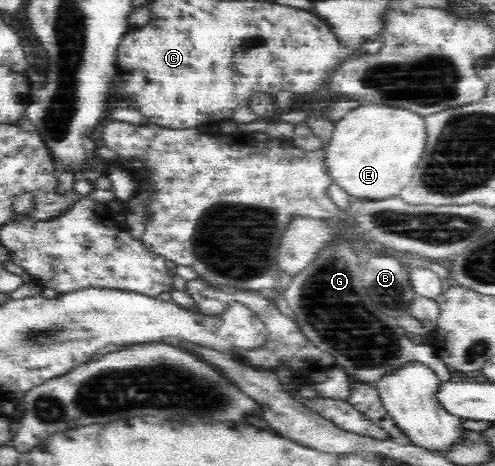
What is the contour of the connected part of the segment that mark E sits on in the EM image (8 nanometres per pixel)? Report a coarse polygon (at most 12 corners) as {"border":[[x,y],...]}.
{"border":[[362,103],[334,123],[325,173],[352,197],[398,196],[424,118]]}

